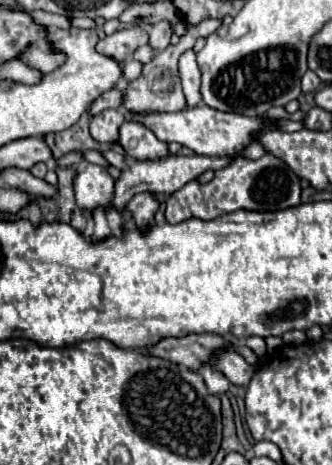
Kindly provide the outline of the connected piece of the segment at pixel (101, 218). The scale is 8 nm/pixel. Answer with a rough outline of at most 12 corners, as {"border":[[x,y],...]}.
{"border":[[94,211],[94,235],[106,239],[112,235],[104,211]]}

